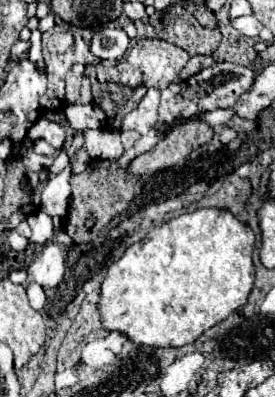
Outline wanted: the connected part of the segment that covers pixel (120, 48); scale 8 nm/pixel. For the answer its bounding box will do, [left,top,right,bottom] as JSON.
[90,28,130,60]

